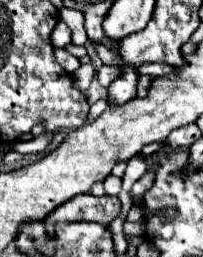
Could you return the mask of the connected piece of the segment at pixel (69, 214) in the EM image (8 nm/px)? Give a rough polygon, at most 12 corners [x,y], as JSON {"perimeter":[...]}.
{"perimeter":[[80,193],[46,219],[54,237],[58,223],[110,225],[122,209],[118,197]]}

